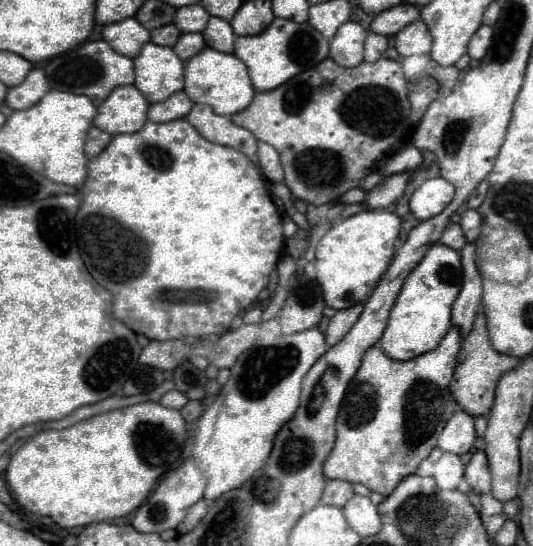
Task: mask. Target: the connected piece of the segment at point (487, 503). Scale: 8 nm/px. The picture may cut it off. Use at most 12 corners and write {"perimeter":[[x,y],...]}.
{"perimeter":[[489,493],[481,495],[481,515],[503,513],[503,503]]}

